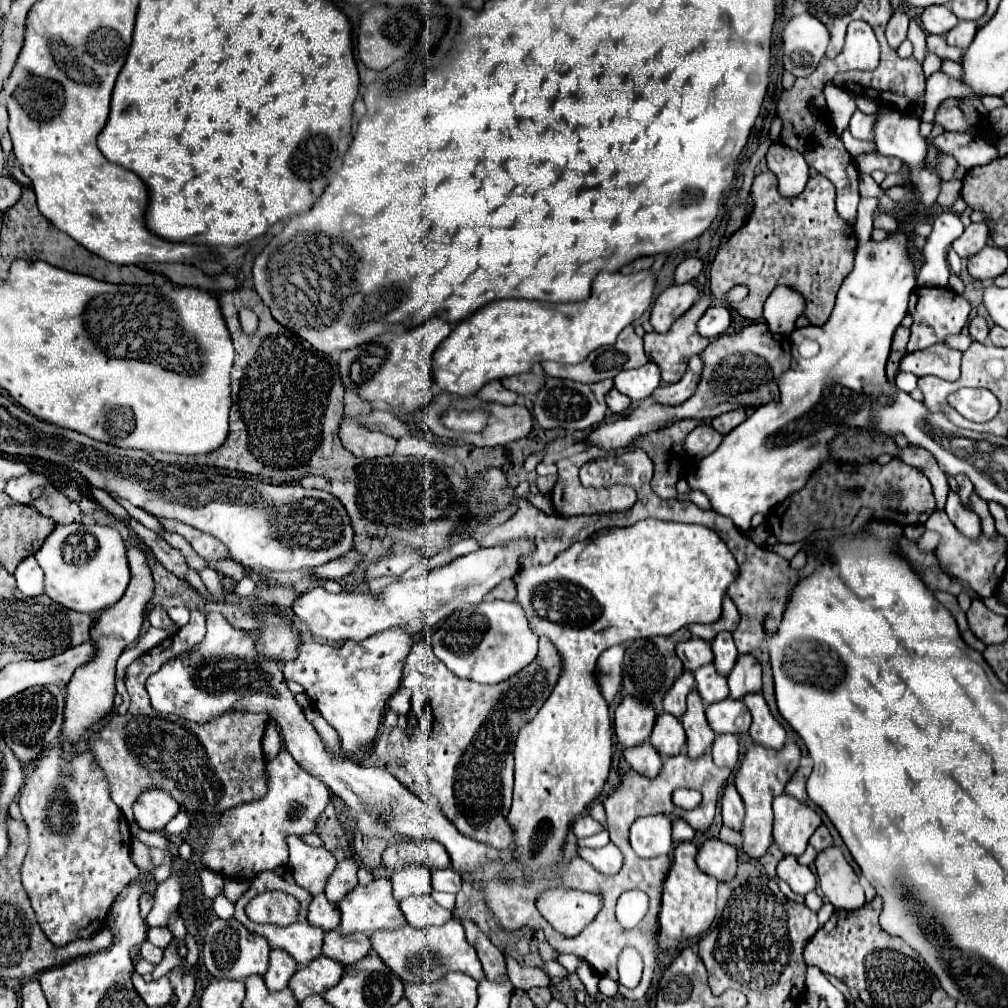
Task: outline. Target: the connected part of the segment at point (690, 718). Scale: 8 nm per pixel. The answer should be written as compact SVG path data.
M693 689L687 695L687 711L681 717L681 723L687 731L687 747L689 747L689 757L701 757L707 747L713 743L715 733L709 727L705 719L705 705L703 699L699 697L697 689Z

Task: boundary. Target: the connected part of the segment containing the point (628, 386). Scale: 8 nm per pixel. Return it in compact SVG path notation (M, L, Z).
M651 361L647 365L643 365L643 367L621 371L615 377L615 387L623 395L627 395L633 403L651 397L653 391L659 387L659 383L661 383L659 367L655 363L651 363Z

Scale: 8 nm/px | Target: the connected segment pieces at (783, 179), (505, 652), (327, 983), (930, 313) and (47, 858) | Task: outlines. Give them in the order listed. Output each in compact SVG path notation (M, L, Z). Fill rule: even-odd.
M773 143L767 153L767 167L777 175L779 193L783 197L795 197L805 189L809 167L799 151L783 147L781 143Z
M483 601L455 611L431 635L431 645L439 661L457 677L497 685L525 669L537 657L537 635L531 631L525 611L517 601Z
M317 957L307 967L293 973L289 987L293 989L297 1001L303 1001L307 995L323 993L329 987L337 985L341 975L343 965L339 965L339 961L331 961L329 957Z
M915 287L909 299L909 315L913 317L911 325L911 339L907 345L907 351L917 351L923 347L931 347L935 343L941 343L945 335L959 333L963 325L967 323L971 305L957 293L949 289L939 287Z
M61 743L47 747L35 761L19 793L21 815L29 827L29 851L21 865L21 881L31 899L37 923L49 941L59 947L89 937L91 923L93 933L101 931L115 897L141 873L131 861L129 823L113 803L109 785L91 751L75 751L71 747L71 759L65 755ZM57 787L61 787L61 797L51 801L51 789ZM63 789L65 799L75 805L75 819L65 833L57 833L55 829L63 829L71 821L71 805L63 801Z

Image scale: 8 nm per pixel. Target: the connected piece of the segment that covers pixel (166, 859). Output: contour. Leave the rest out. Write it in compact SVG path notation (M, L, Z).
M149 847L149 859L151 859L151 871L161 867L161 865L171 865L173 863L171 851L163 851L163 849L157 849L157 847Z

